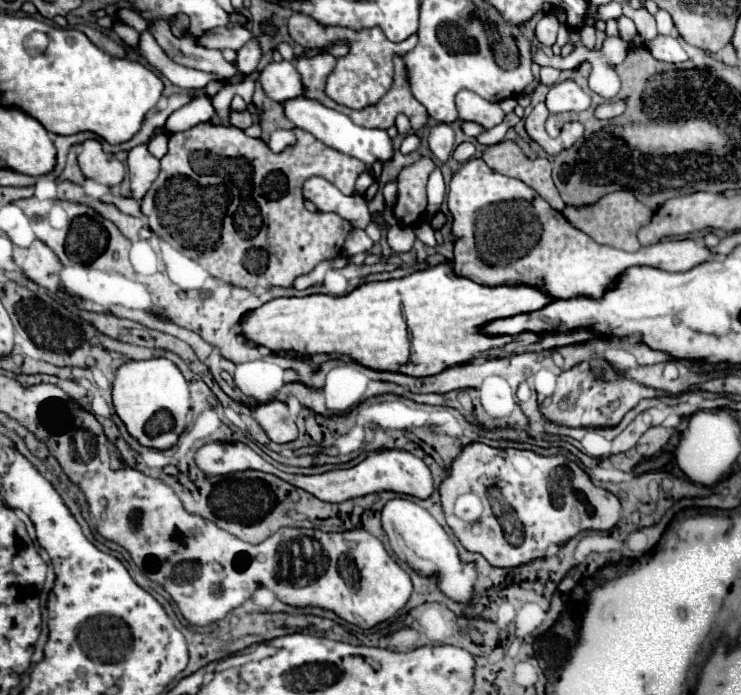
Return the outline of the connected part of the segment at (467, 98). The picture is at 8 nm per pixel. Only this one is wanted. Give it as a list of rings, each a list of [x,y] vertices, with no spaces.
[[[460,91],[456,95],[456,109],[459,118],[484,125],[486,129],[498,125],[504,119],[504,113],[498,103],[490,103],[472,91]]]

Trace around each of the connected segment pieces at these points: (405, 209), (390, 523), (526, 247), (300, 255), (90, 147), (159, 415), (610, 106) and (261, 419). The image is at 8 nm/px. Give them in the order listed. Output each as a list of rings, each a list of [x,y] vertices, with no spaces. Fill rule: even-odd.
[[[422,157],[400,171],[396,179],[398,199],[394,203],[394,215],[402,225],[416,227],[424,219],[426,181],[432,171],[434,171],[434,161],[430,157]]]
[[[396,497],[388,501],[382,509],[382,527],[390,539],[390,547],[400,561],[414,569],[422,577],[436,577],[438,589],[456,603],[470,603],[476,583],[476,563],[460,561],[458,549],[452,537],[442,529],[442,525],[412,499]]]
[[[470,159],[462,165],[458,173],[454,173],[448,187],[448,211],[452,213],[452,235],[458,237],[454,241],[454,273],[460,277],[468,277],[480,285],[536,285],[536,289],[544,289],[552,299],[572,299],[572,297],[594,297],[600,299],[606,289],[616,283],[616,277],[632,265],[650,265],[664,271],[688,271],[710,257],[714,257],[706,247],[694,243],[692,239],[682,241],[660,241],[656,245],[640,247],[634,253],[600,245],[586,233],[572,227],[564,215],[552,209],[534,189],[524,185],[518,179],[500,175],[490,171],[490,167],[482,159]],[[476,223],[488,223],[486,229],[476,229]]]
[[[200,123],[188,131],[182,131],[182,133],[172,133],[170,139],[168,139],[168,153],[162,157],[162,169],[160,169],[160,175],[158,179],[152,183],[152,187],[148,189],[148,193],[144,195],[142,203],[140,203],[140,211],[146,215],[148,219],[148,225],[150,229],[160,237],[164,239],[168,245],[172,245],[174,249],[178,249],[182,255],[198,261],[212,277],[216,279],[222,279],[230,285],[238,285],[238,287],[246,287],[246,289],[254,289],[254,287],[292,287],[294,285],[294,279],[300,277],[300,275],[308,275],[320,261],[324,259],[334,259],[338,255],[342,255],[342,245],[344,245],[344,239],[348,237],[348,233],[352,231],[352,225],[342,219],[340,215],[336,213],[310,213],[304,209],[304,201],[302,201],[302,185],[306,179],[318,175],[318,177],[324,177],[328,179],[332,185],[336,185],[344,195],[352,195],[354,193],[354,185],[356,185],[356,179],[360,173],[364,173],[368,167],[354,159],[354,157],[348,157],[344,153],[338,153],[330,147],[326,147],[324,143],[320,143],[314,135],[302,131],[302,129],[294,129],[296,137],[298,137],[298,143],[294,147],[288,147],[284,149],[282,153],[272,153],[262,139],[250,139],[244,135],[242,129],[236,129],[236,127],[222,127],[220,123],[218,125],[212,125],[212,123]]]
[[[90,139],[82,143],[82,153],[78,155],[78,165],[86,179],[102,183],[106,187],[116,187],[122,183],[126,169],[120,161],[110,161],[102,151],[100,143]]]
[[[164,357],[148,361],[126,361],[114,379],[112,401],[116,415],[142,447],[166,451],[176,445],[180,433],[188,425],[190,393],[186,379],[178,367]]]
[[[614,101],[614,103],[605,103],[599,105],[595,110],[595,116],[599,119],[610,119],[616,117],[616,115],[622,115],[624,113],[624,107],[626,103],[624,101]]]
[[[270,401],[252,409],[254,419],[274,443],[290,443],[298,437],[298,427],[282,401]]]

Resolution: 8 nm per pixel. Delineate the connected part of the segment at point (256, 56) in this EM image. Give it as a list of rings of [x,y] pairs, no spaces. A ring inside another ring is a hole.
[[[252,37],[252,41],[248,41],[240,51],[238,51],[238,59],[236,59],[236,67],[240,73],[252,73],[256,71],[256,65],[262,57],[262,49],[256,37]]]

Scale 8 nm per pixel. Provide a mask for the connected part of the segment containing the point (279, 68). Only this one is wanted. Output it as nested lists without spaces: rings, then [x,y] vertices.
[[[292,61],[270,63],[260,73],[260,83],[266,95],[278,103],[300,95],[300,73],[296,73],[296,65]]]

